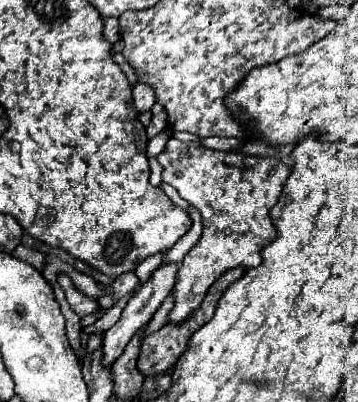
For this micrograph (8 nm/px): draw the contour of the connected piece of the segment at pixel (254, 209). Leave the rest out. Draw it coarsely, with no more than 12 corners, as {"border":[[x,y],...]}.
{"border":[[166,142],[162,182],[202,216],[168,322],[260,266],[290,168]]}

